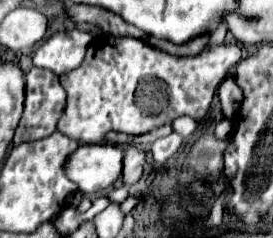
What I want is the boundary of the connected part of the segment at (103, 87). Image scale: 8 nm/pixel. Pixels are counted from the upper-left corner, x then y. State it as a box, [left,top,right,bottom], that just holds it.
[57,33,241,143]

